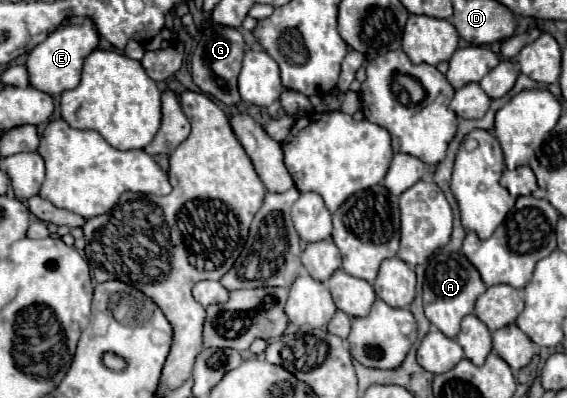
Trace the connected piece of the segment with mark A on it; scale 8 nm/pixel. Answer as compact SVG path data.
M440 250L428 260L424 282L424 312L426 318L446 336L454 338L460 332L462 318L474 312L474 302L482 292L486 292L486 286L480 274L462 252Z

